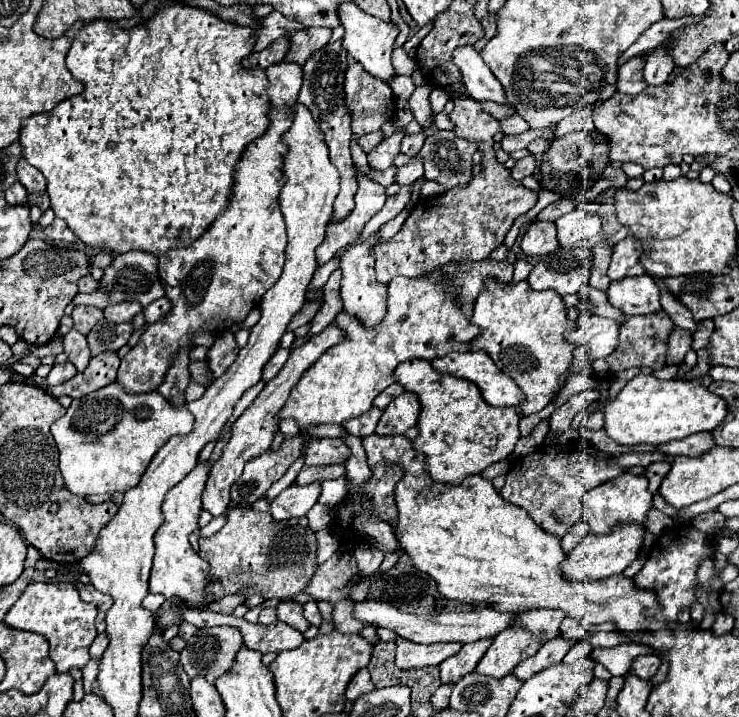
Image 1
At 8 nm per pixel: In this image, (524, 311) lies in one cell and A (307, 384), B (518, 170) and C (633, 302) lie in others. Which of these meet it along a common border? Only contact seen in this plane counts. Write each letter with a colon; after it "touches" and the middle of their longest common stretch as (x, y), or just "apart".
A: touches (476, 300)
B: apart
C: apart

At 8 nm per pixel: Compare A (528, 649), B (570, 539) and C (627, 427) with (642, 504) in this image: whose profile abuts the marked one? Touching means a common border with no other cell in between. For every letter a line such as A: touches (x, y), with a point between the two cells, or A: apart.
A: apart
B: touches (587, 523)
C: apart

